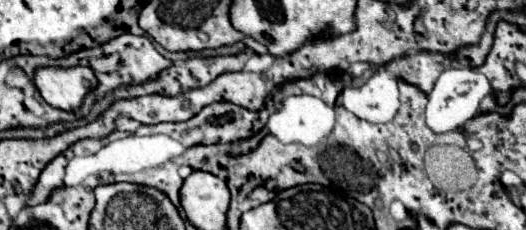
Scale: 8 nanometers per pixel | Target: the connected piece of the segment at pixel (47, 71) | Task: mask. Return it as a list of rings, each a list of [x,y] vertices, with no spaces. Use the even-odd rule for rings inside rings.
[[[41,68],[35,72],[35,86],[43,100],[59,110],[77,110],[83,98],[97,86],[97,78],[91,68]]]

